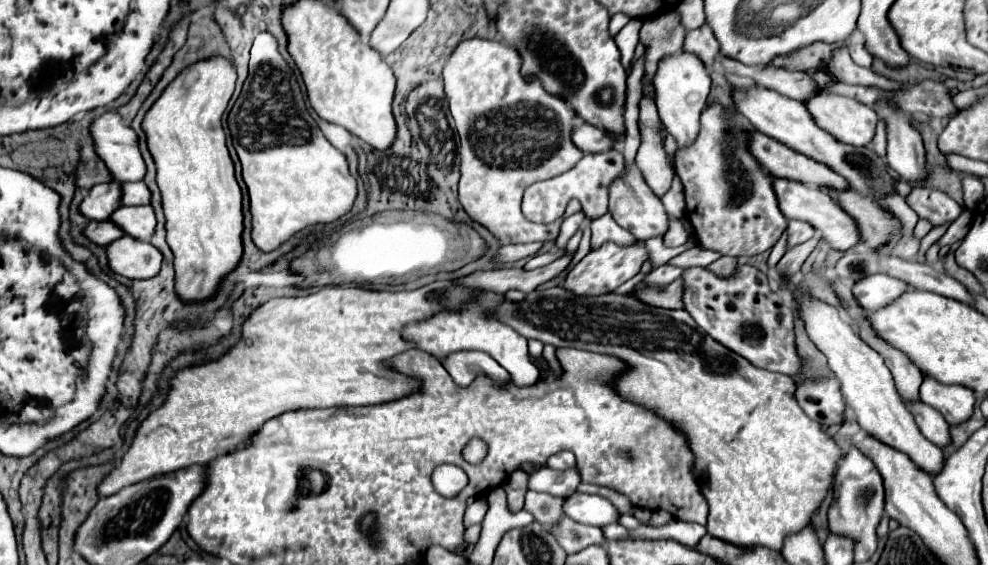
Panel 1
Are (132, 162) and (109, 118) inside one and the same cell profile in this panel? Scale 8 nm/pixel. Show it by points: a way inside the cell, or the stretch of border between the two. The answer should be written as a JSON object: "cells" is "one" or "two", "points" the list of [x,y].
{"cells":"one","points":[[107,146]]}

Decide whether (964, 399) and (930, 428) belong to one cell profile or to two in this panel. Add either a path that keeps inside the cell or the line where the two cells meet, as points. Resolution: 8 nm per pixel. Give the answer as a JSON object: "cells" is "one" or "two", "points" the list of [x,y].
{"cells":"two","points":[[920,399],[925,404],[935,408],[936,411],[939,411],[950,425]]}

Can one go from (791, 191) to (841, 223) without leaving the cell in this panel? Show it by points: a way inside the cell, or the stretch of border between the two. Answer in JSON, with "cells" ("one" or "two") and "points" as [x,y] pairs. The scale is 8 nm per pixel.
{"cells":"one","points":[[818,204]]}

